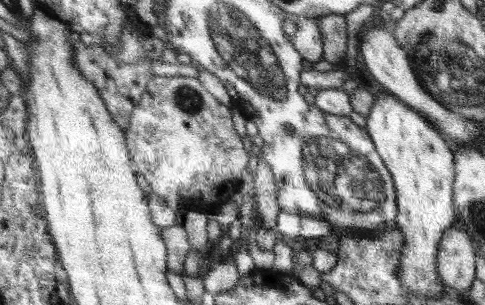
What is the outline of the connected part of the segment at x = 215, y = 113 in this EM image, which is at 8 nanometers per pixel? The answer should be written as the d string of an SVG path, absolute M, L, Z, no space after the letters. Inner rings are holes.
M195 77L151 78L133 109L131 126L125 136L138 174L150 191L178 215L177 224L182 224L182 216L190 211L209 212L215 201L230 200L249 162L243 142L233 130L231 110L217 102ZM181 200L195 200L211 207L181 208L177 206Z

